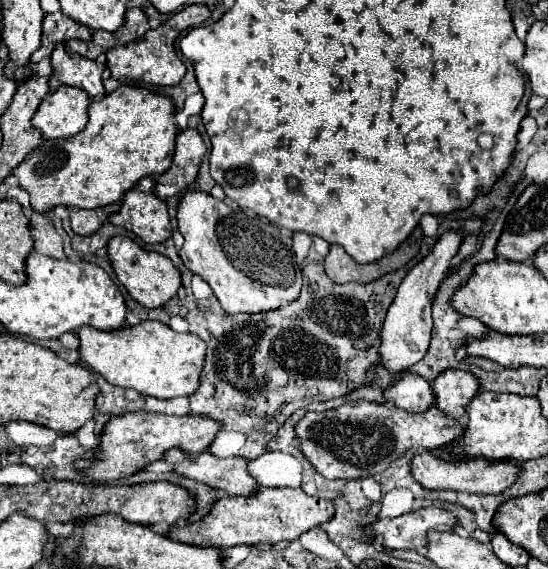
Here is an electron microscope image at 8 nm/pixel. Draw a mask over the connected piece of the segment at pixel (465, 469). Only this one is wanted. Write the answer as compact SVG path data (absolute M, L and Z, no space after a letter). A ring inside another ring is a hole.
M419 451L411 465L413 477L425 487L425 489L453 489L453 491L465 491L465 493L483 493L483 495L499 495L505 489L509 489L519 473L521 465L515 461L489 461L489 459L467 459L463 463L439 463L431 451Z

